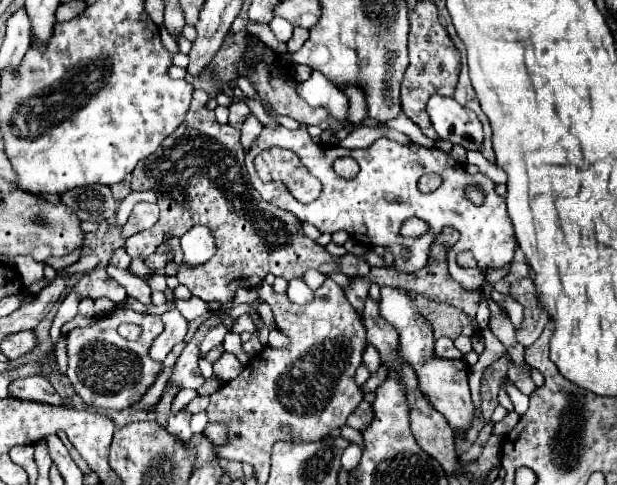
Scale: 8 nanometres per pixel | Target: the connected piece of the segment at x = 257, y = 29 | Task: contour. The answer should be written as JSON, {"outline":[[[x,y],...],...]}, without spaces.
{"outline":[[[247,21],[245,29],[247,29],[247,33],[251,33],[251,35],[259,37],[259,39],[261,39],[261,43],[265,43],[267,47],[271,47],[273,51],[277,51],[277,53],[281,53],[281,55],[283,55],[283,53],[287,53],[287,43],[279,41],[279,39],[273,35],[273,31],[269,29],[269,25]]]}

